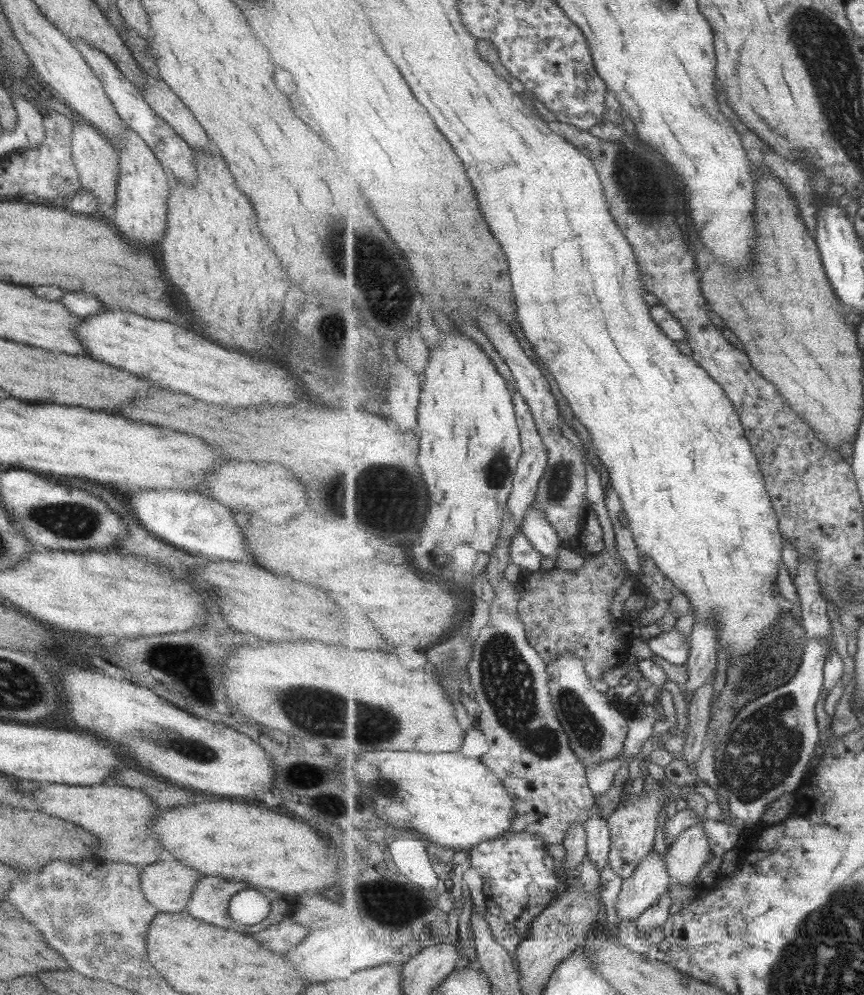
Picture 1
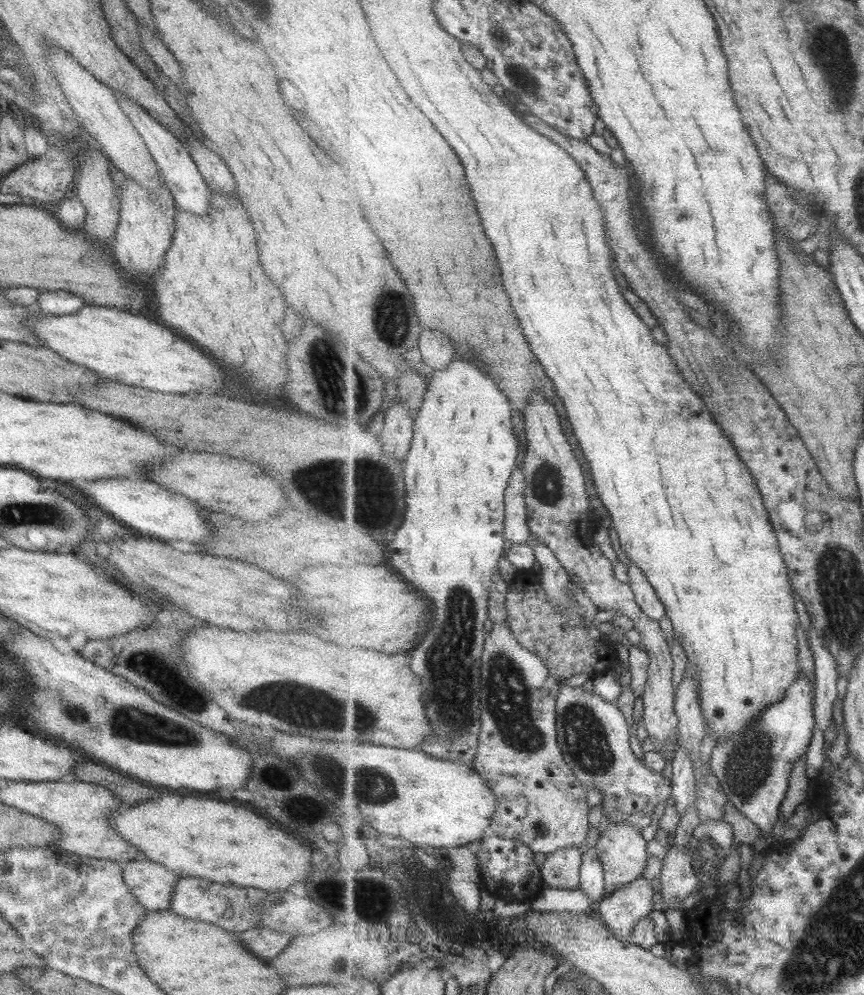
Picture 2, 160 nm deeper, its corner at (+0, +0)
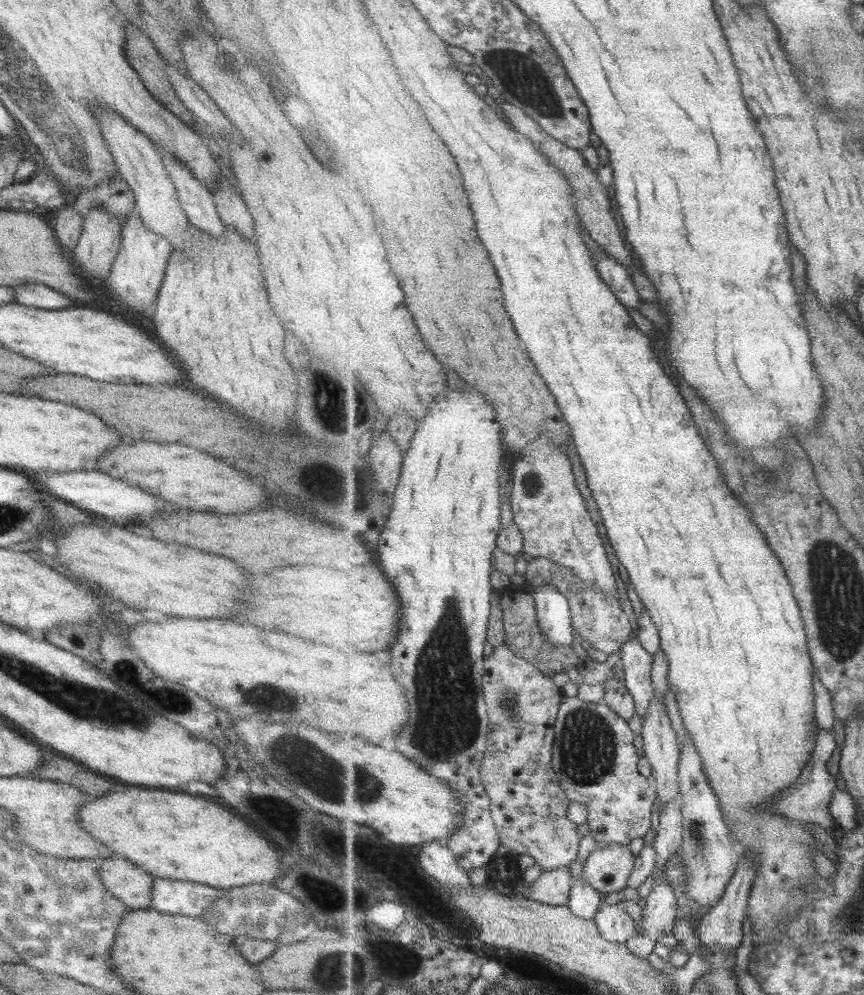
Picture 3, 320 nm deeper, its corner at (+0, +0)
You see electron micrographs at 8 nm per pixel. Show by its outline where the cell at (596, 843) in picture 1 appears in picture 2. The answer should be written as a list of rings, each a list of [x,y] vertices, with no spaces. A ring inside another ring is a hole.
[[[596,846],[582,855],[582,867],[580,870],[580,889],[586,892],[592,902],[592,908],[607,896],[605,890],[605,873],[603,863],[600,861],[599,851]]]

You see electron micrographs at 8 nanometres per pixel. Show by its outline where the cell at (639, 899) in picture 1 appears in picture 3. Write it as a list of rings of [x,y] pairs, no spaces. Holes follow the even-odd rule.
[[[604,904],[594,921],[603,937],[611,942],[626,944],[638,935],[638,924],[617,904]]]

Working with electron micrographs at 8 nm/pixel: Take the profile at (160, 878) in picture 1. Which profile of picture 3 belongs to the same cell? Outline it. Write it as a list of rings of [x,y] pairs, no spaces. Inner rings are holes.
[[[111,855],[102,860],[96,873],[108,893],[123,902],[127,908],[149,908],[153,876],[142,868]]]

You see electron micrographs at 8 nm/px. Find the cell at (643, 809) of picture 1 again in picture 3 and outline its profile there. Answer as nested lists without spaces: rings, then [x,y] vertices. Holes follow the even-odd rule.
[[[627,845],[596,848],[585,861],[582,878],[602,894],[627,888],[635,864]]]

